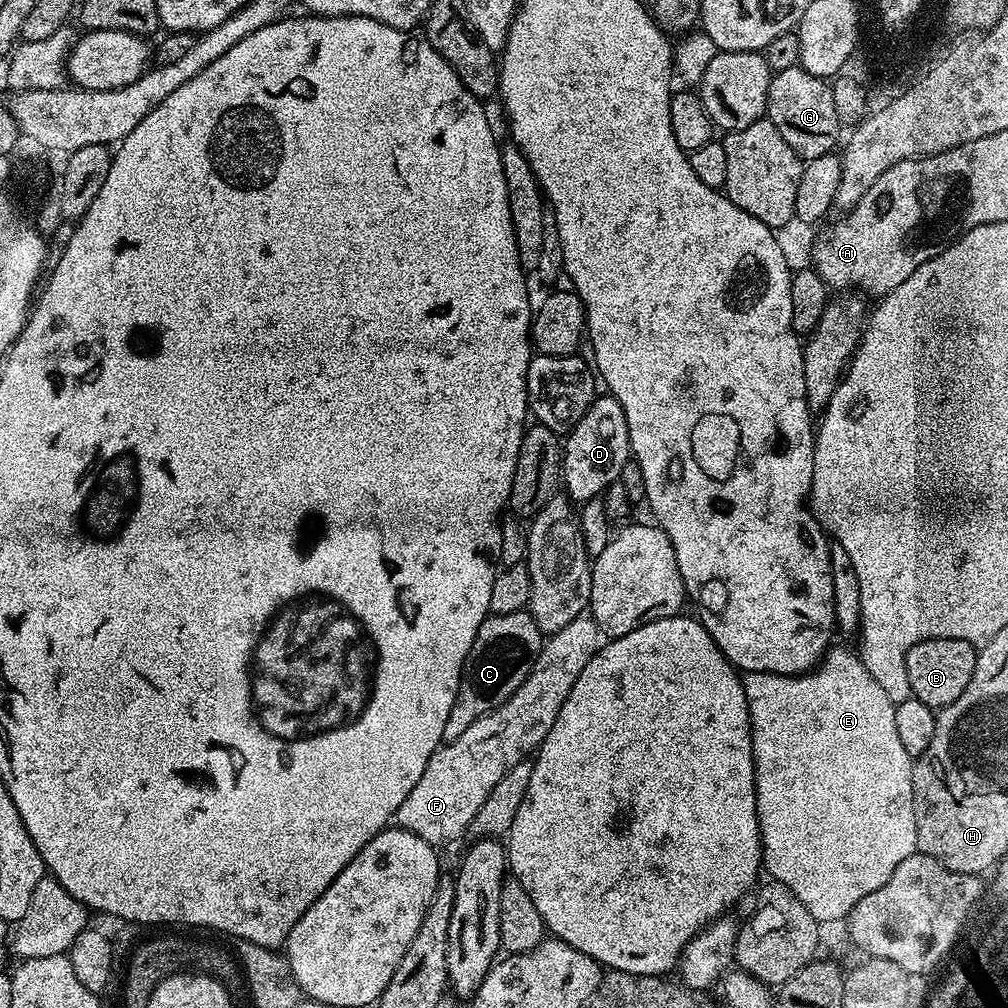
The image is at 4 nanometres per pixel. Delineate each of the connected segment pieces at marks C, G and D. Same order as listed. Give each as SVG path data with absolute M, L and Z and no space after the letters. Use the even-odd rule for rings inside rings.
M527 610L514 614L489 614L485 618L482 626L478 626L474 646L470 646L470 654L464 660L460 689L454 698L454 706L450 706L450 718L446 718L446 726L442 730L443 743L454 742L454 738L461 736L469 726L474 726L478 718L512 697L514 690L518 690L528 677L528 669L540 652L541 643L542 629Z
M787 68L773 75L768 84L766 118L778 126L778 134L805 161L833 151L842 132L838 114L834 110L834 94L827 79L810 74L805 68Z
M611 394L597 395L562 444L562 484L576 502L603 497L619 481L622 466L630 459L630 430L622 406Z

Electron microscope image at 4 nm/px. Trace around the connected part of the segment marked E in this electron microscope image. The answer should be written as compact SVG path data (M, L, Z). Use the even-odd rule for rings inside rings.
M833 647L820 660L815 670L809 670L803 674L795 676L783 676L778 672L744 672L742 679L744 682L744 693L746 694L746 702L748 703L748 712L752 716L752 761L756 767L756 812L760 815L760 843L764 845L764 858L762 861L766 872L769 872L771 879L778 884L784 884L796 895L798 902L802 902L802 906L806 906L806 910L810 910L810 914L814 914L814 918L821 922L827 920L843 921L850 914L850 910L862 900L866 898L866 894L874 894L874 890L878 890L878 886L882 886L887 878L893 874L897 868L898 862L904 861L917 851L917 824L916 824L916 803L913 798L913 763L914 758L907 754L906 748L899 741L897 723L894 714L896 713L896 705L892 699L887 697L886 690L882 690L882 686L878 686L878 682L874 682L870 670L866 670L866 666L860 661L859 655L855 651L847 652L844 648Z

